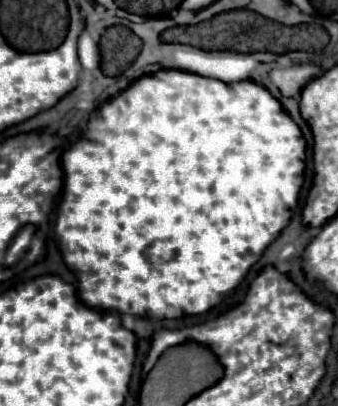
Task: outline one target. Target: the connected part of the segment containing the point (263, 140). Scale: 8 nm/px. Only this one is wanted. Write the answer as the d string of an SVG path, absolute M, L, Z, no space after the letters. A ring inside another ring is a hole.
M160 70L152 76L142 76L126 90L102 102L96 114L88 120L86 130L72 148L62 154L64 170L64 194L56 212L56 236L66 266L78 278L78 292L86 306L116 310L120 314L134 314L142 318L180 318L188 314L202 314L216 306L226 294L230 294L246 276L250 266L258 262L266 246L280 234L290 222L292 208L298 202L302 186L306 140L300 128L282 108L282 104L256 82L220 82L216 78L204 78L182 70Z

